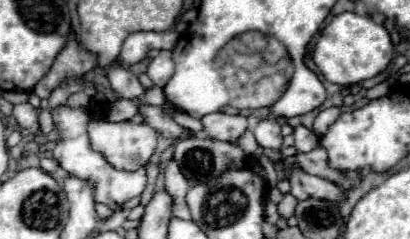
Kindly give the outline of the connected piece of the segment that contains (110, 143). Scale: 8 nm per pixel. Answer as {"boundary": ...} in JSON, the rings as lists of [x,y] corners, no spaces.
{"boundary":[[[104,119],[90,123],[90,141],[110,165],[124,171],[136,171],[146,165],[156,149],[158,133],[148,123],[110,123]]]}

